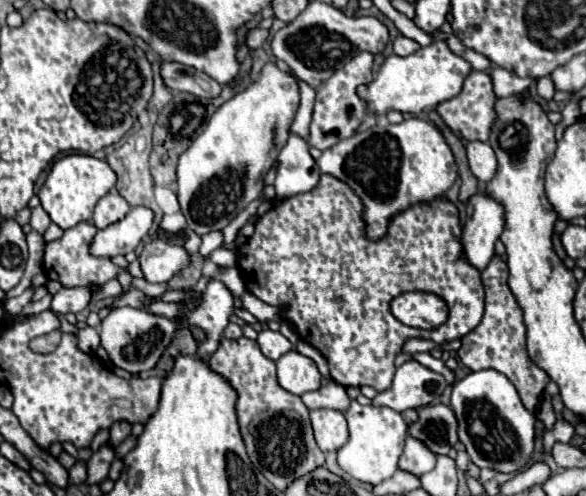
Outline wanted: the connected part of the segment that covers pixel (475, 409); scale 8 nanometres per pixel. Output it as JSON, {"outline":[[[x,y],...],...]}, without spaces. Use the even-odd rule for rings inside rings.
{"outline":[[[493,368],[469,372],[453,384],[451,406],[459,420],[459,438],[473,464],[509,474],[529,466],[535,446],[535,416],[523,406],[507,376]]]}

